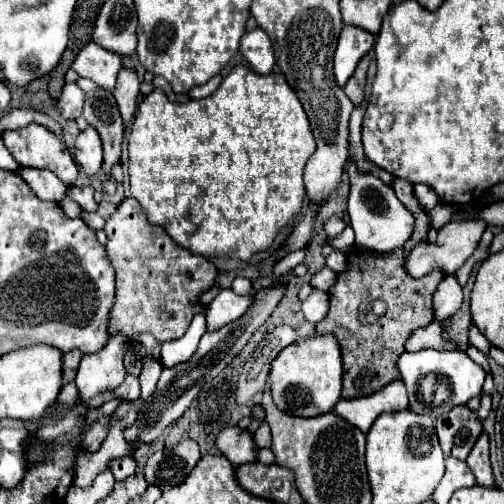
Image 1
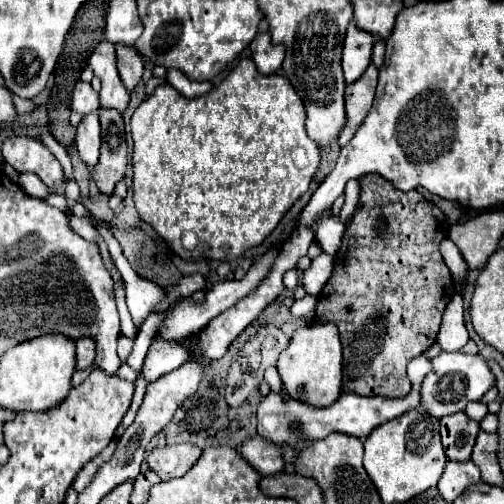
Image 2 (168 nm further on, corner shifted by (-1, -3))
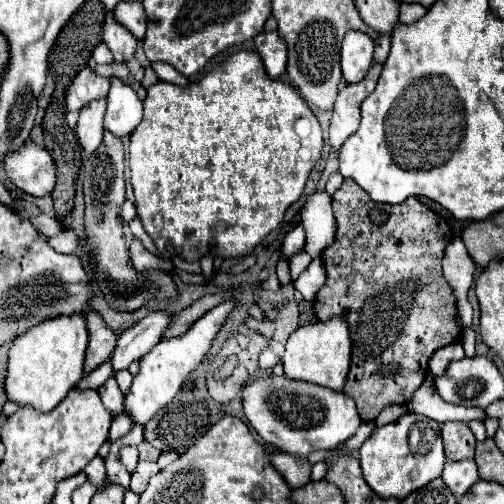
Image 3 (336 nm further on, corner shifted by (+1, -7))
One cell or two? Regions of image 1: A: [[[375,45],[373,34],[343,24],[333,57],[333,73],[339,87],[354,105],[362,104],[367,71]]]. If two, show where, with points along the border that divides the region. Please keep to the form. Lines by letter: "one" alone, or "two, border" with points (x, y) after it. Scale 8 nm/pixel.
A: two, border (371, 52), (367, 52), (357, 62), (343, 88)

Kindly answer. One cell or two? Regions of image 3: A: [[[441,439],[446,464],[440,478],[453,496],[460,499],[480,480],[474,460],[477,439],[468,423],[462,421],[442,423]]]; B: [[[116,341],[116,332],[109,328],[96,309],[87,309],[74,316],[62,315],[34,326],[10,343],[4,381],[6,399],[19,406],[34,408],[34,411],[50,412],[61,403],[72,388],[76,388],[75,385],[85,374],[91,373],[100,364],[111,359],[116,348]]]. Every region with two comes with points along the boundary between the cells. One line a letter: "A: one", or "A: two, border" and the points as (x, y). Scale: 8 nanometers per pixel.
A: two, border (473, 459), (459, 460), (446, 461)
B: two, border (83, 313), (87, 334), (82, 367), (84, 374)

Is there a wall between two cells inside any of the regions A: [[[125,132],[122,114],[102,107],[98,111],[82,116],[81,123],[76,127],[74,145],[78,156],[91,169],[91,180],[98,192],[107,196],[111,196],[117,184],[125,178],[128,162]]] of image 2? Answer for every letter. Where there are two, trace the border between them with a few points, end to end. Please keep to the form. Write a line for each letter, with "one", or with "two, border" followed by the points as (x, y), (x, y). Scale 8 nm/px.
A: two, border (98, 111), (101, 139), (98, 159), (92, 169)

